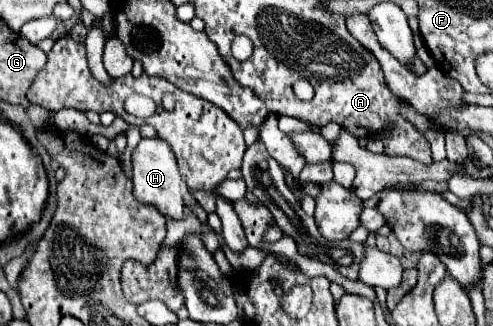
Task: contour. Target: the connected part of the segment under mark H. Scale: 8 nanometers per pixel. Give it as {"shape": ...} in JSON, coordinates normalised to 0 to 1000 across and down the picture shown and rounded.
{"shape":[[[288,426],[268,469],[268,512],[272,512],[272,543],[268,543],[272,604],[292,629],[316,635],[329,660],[345,672],[369,672],[373,610],[369,610],[365,531],[361,531],[353,469],[341,457],[341,439],[325,426]]]}

